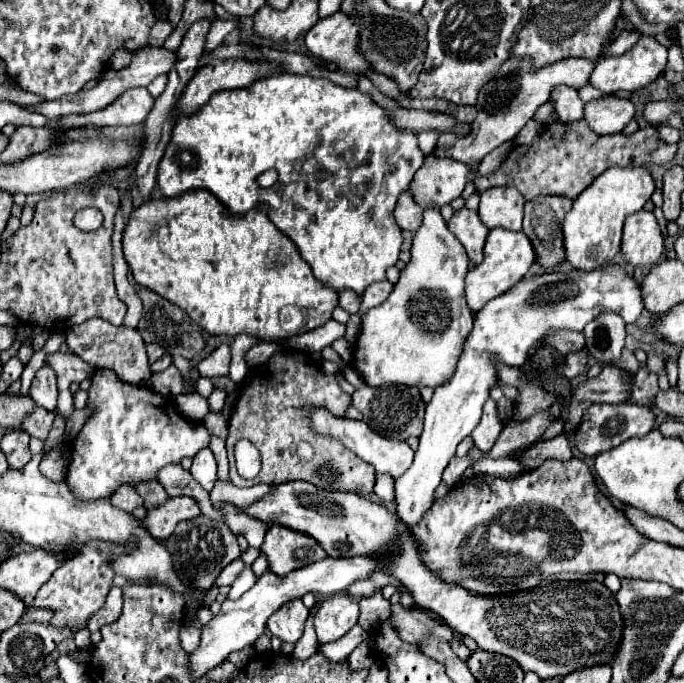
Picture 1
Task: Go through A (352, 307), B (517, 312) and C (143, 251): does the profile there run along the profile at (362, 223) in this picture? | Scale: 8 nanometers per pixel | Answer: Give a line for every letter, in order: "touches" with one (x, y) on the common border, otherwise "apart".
A: touches (350, 289)
B: apart
C: touches (269, 219)

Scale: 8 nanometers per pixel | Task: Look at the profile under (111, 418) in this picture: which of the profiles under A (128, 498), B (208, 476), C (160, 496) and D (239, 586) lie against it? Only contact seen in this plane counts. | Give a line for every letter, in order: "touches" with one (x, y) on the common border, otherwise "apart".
A: touches (119, 487)
B: touches (199, 450)
C: touches (145, 482)
D: apart

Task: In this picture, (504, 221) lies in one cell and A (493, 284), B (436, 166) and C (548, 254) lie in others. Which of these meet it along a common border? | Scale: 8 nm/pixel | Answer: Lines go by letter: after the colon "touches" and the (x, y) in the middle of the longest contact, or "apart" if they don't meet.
A: touches (507, 229)
B: apart
C: touches (522, 215)

